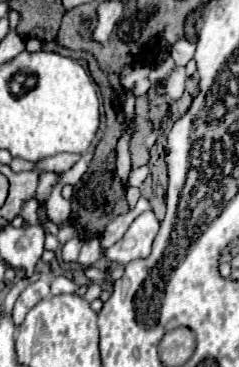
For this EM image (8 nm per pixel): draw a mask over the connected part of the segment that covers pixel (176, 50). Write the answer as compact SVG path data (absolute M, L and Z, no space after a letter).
M181 37L175 45L171 45L171 57L177 67L185 67L189 59L193 59L193 53L195 53L195 43L187 41L185 37Z

